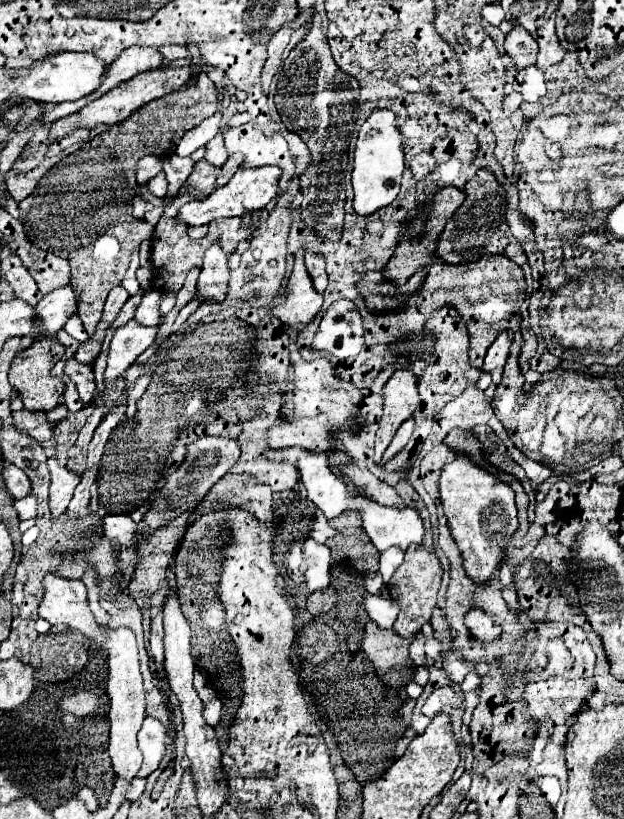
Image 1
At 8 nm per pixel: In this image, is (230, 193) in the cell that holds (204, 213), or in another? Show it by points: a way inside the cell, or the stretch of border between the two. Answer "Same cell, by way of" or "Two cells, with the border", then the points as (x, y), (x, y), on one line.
Same cell, by way of (214, 203)

